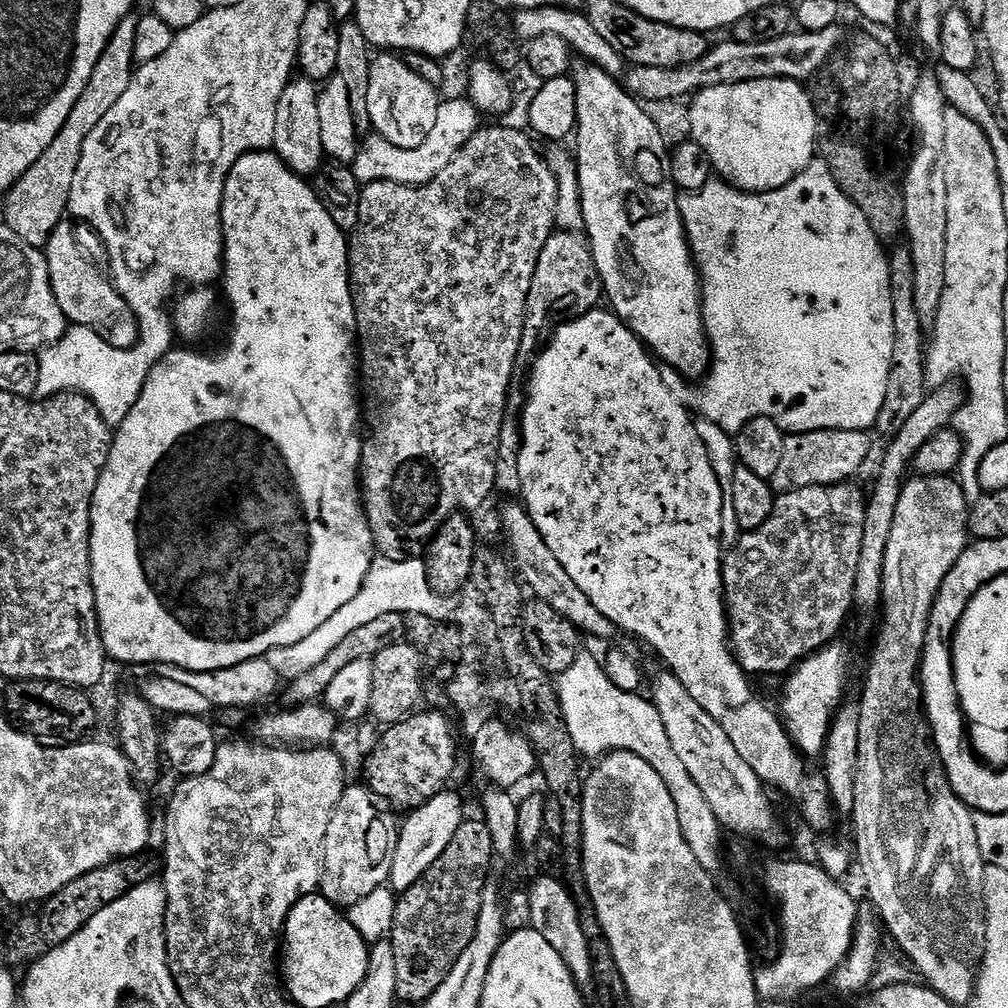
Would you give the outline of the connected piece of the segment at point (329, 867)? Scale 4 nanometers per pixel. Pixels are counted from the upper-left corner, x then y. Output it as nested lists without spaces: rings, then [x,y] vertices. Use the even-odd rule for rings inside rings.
[[[347,785],[326,830],[324,869],[318,892],[344,910],[373,894],[374,890],[385,887],[392,875],[390,844],[384,841],[385,809],[376,808],[375,803],[376,798],[365,785]]]

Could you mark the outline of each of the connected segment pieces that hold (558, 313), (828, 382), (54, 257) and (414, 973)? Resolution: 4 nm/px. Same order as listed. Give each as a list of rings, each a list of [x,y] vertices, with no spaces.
[[[553,231],[552,237],[546,242],[530,282],[528,315],[524,317],[524,343],[528,346],[539,338],[540,332],[547,333],[553,325],[565,318],[584,315],[595,309],[599,305],[596,303],[602,300],[600,276],[589,241],[580,232],[581,237],[576,232],[560,231]]]
[[[822,158],[813,160],[802,174],[773,192],[742,192],[727,181],[710,178],[700,190],[681,195],[679,204],[684,231],[702,285],[704,328],[712,359],[701,388],[686,396],[687,403],[697,413],[700,411],[703,419],[716,423],[731,434],[741,432],[752,419],[763,416],[772,419],[788,434],[818,430],[868,432],[875,429],[886,400],[887,379],[890,378],[891,358],[894,355],[894,305],[891,301],[889,253],[884,252],[885,245],[871,230],[862,210],[858,210],[858,206],[842,191],[826,161]]]
[[[60,226],[54,231],[44,253],[47,258],[48,277],[51,278],[52,296],[56,298],[69,323],[90,330],[108,330],[107,343],[116,348],[130,350],[139,343],[136,316],[111,279],[88,260],[89,255],[77,244],[73,227]]]
[[[465,819],[460,828],[454,834],[450,846],[426,870],[426,874],[420,876],[414,886],[405,890],[396,901],[396,913],[390,939],[394,946],[394,966],[396,967],[396,995],[401,1001],[408,1004],[423,1005],[424,1001],[430,999],[434,990],[446,982],[454,962],[470,946],[470,942],[476,937],[476,927],[480,921],[480,908],[484,897],[484,886],[489,883],[488,867],[494,861],[491,834],[483,819]]]

